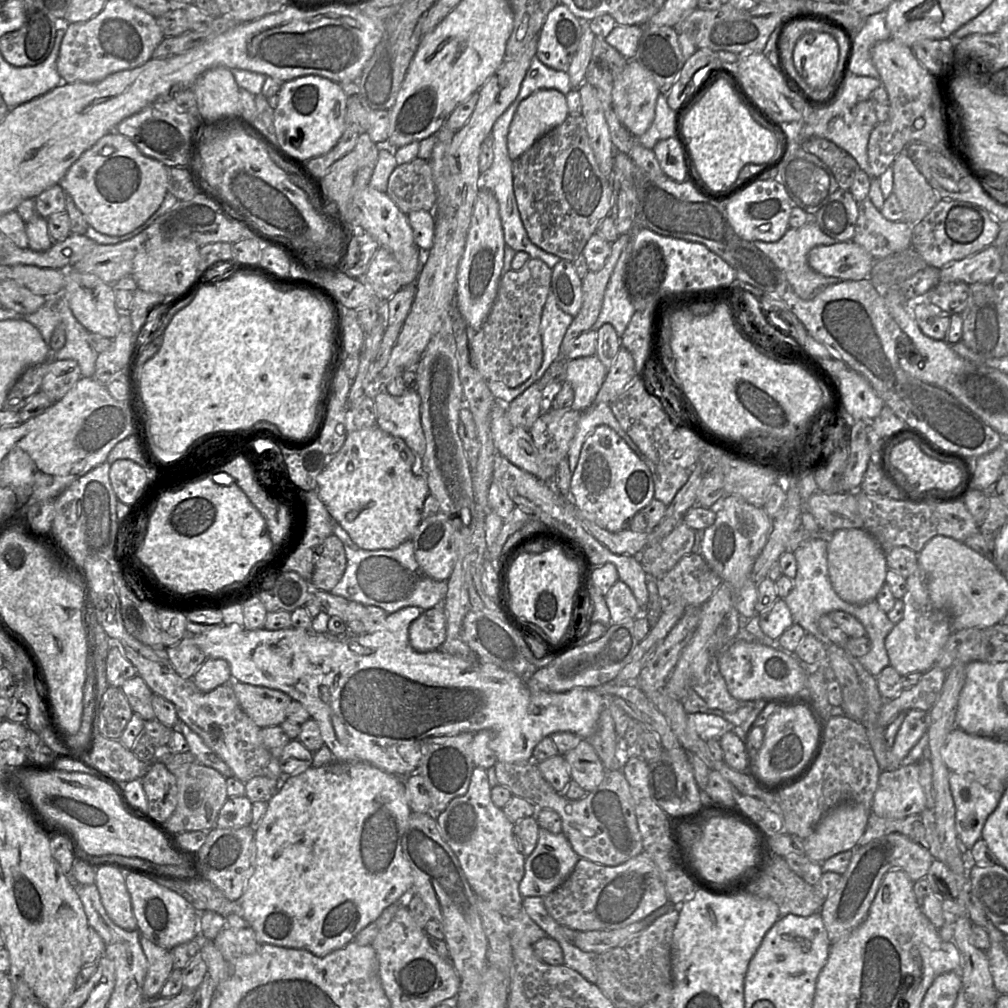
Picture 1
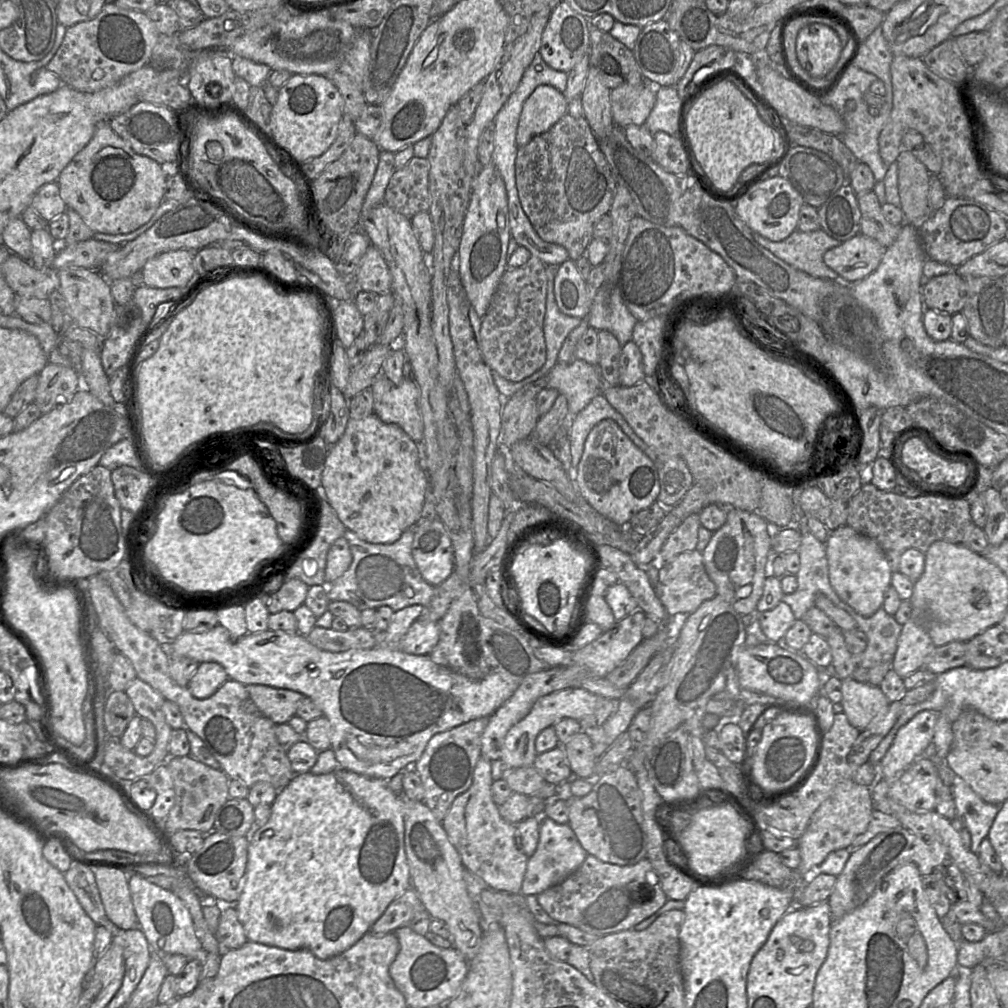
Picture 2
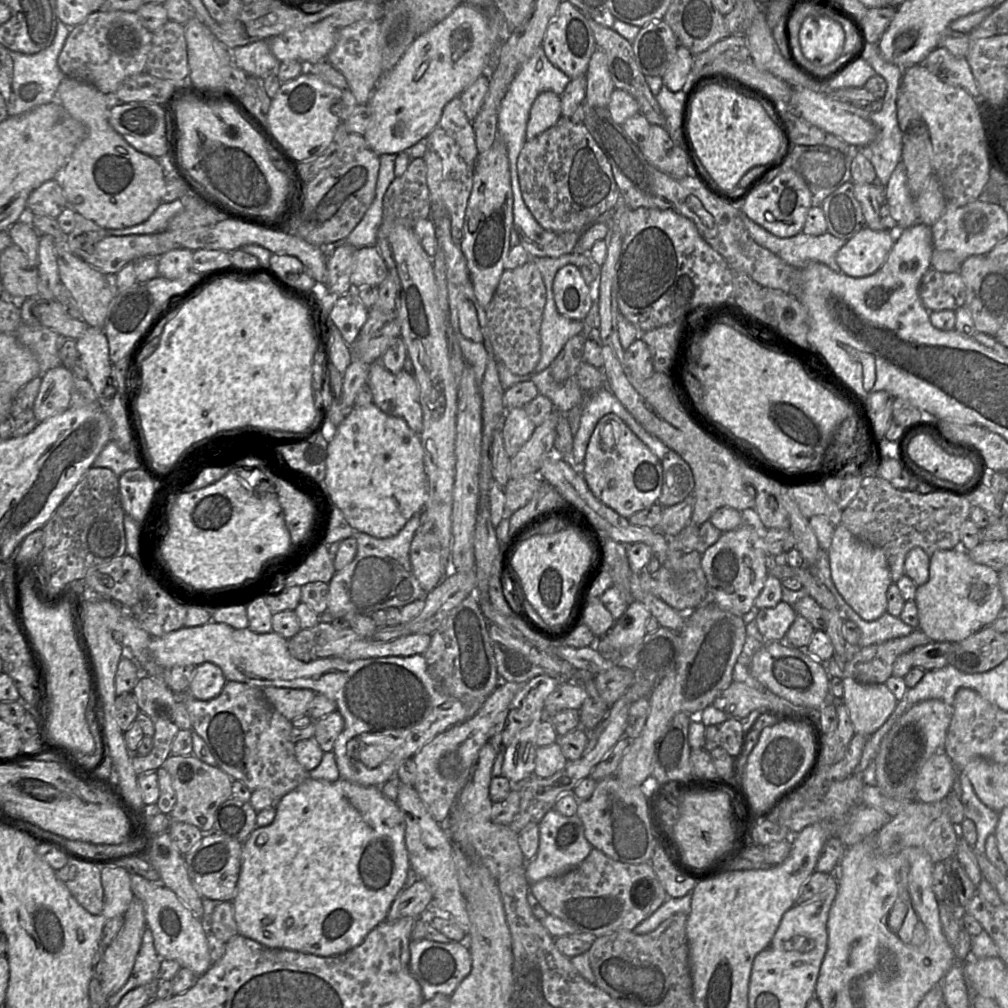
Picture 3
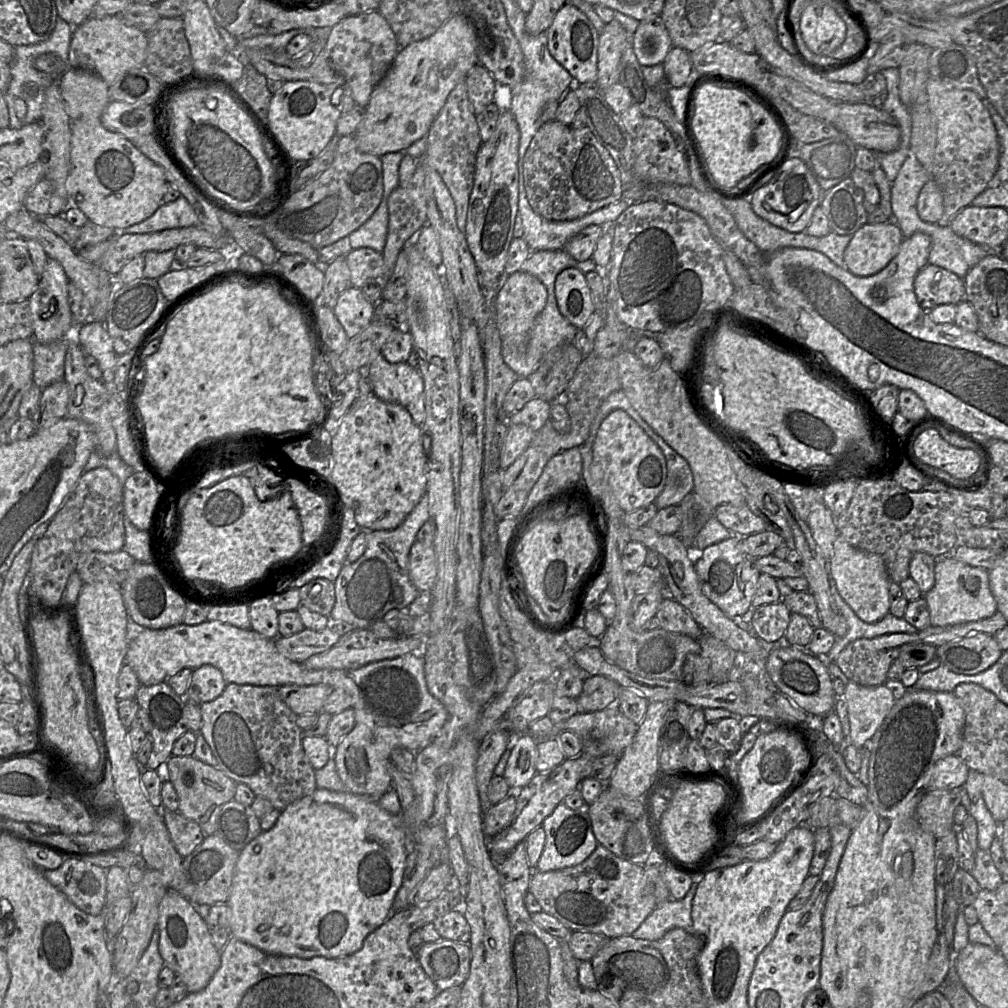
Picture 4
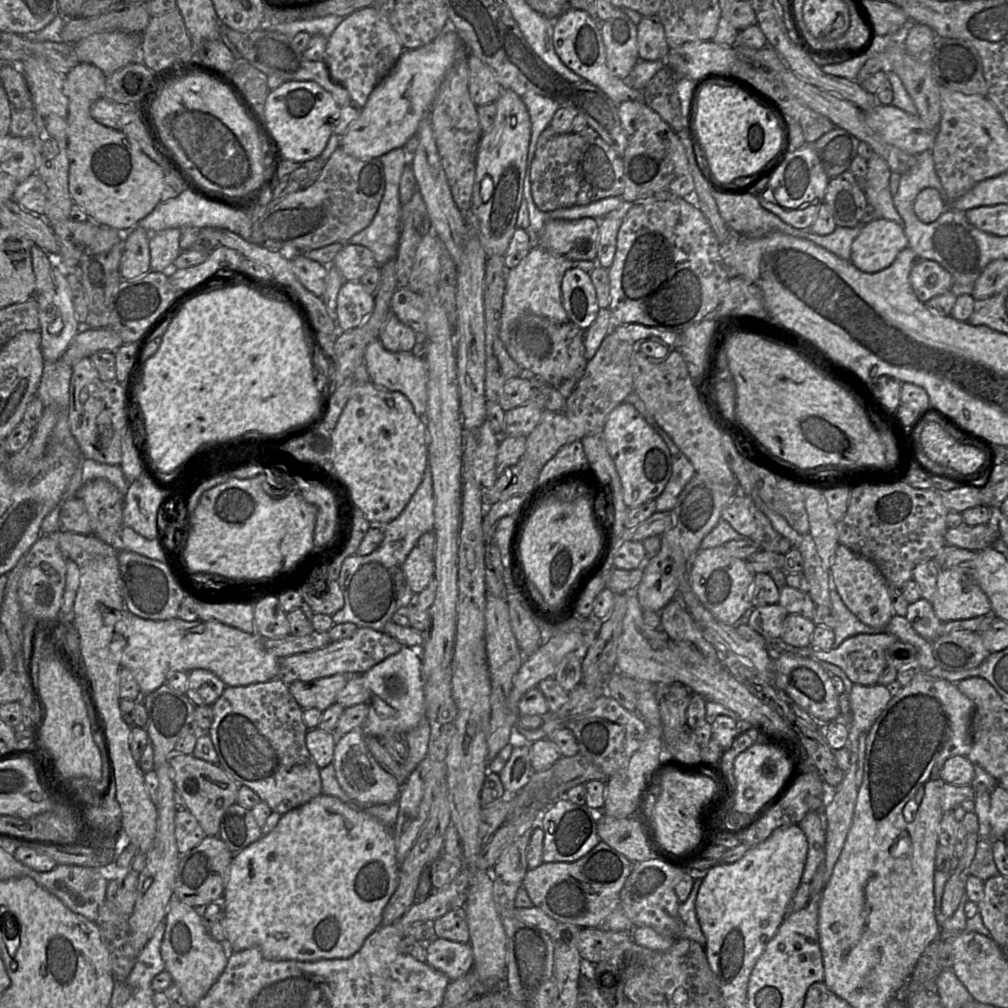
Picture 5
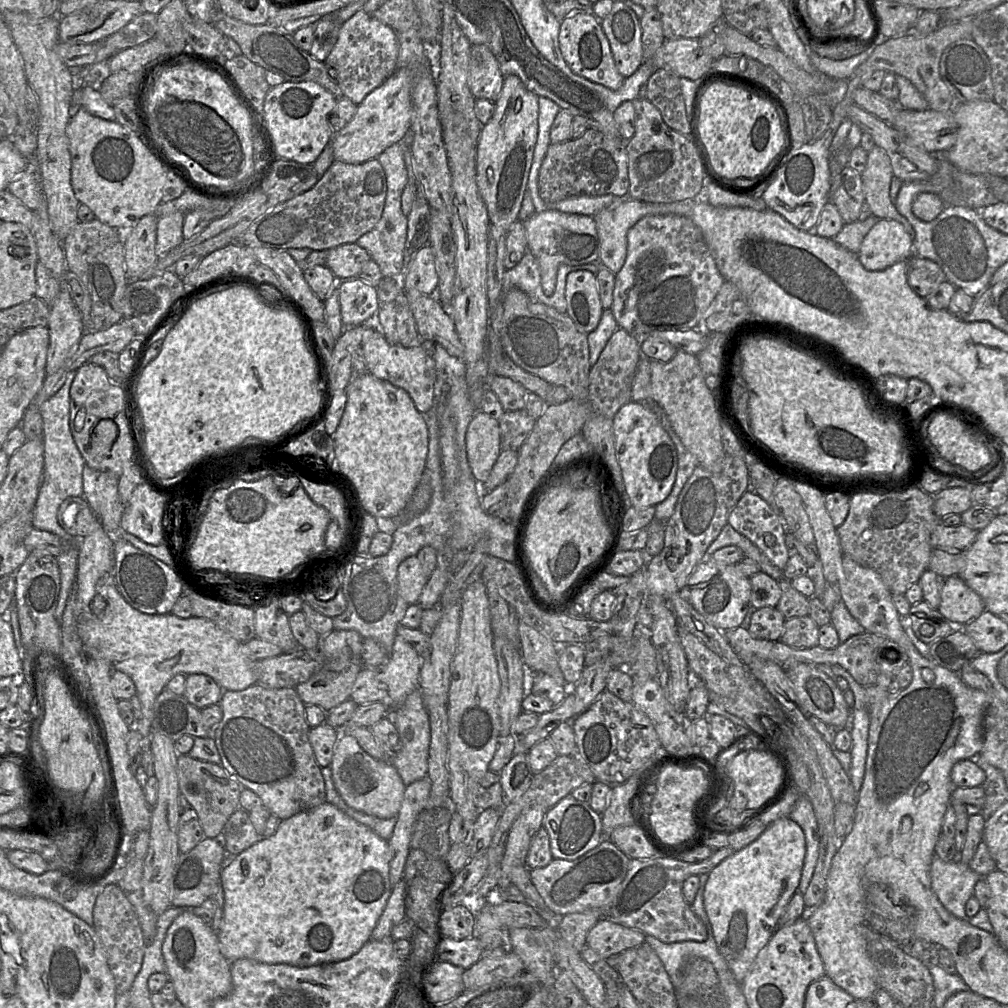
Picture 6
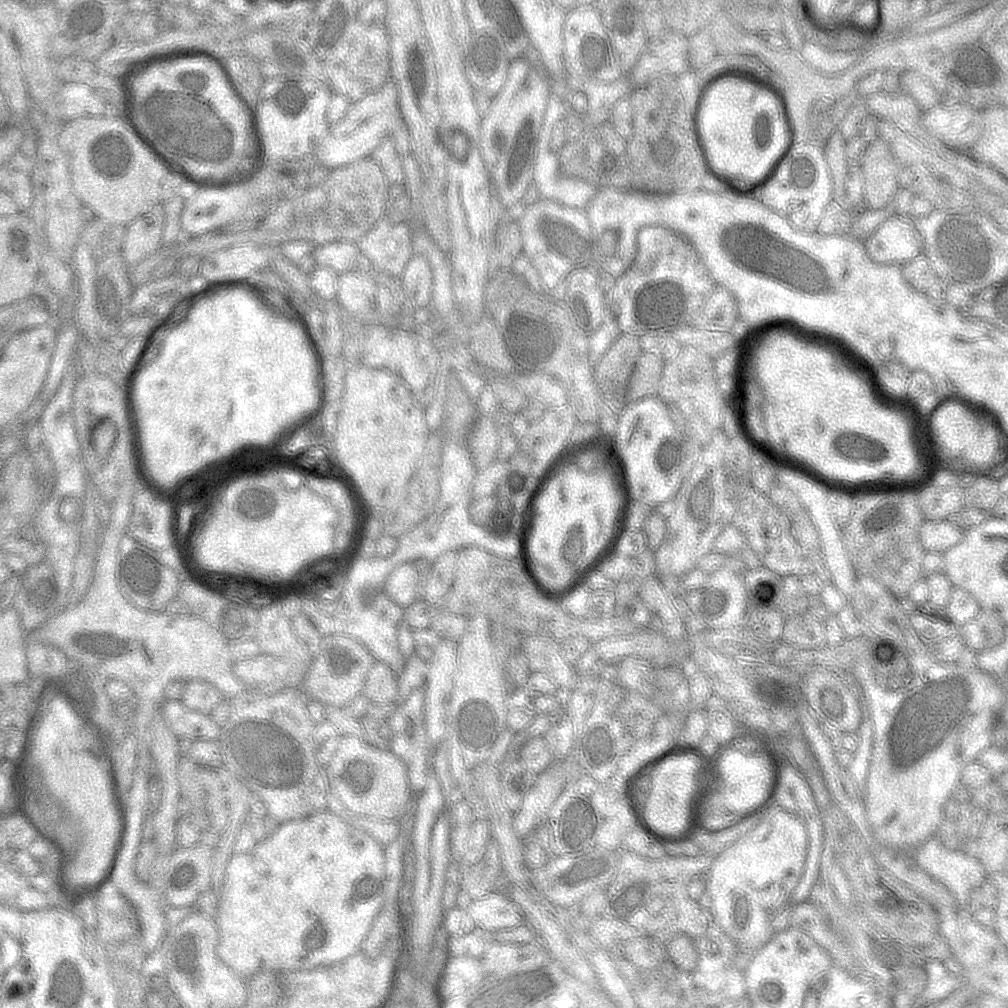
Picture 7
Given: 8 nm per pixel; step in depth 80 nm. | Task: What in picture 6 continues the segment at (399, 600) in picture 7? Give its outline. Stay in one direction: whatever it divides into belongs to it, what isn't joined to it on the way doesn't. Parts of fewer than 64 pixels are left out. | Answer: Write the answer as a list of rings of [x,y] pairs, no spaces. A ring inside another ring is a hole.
[[[417,555],[406,558],[398,567],[400,594],[409,605],[418,603],[428,579],[429,576]]]

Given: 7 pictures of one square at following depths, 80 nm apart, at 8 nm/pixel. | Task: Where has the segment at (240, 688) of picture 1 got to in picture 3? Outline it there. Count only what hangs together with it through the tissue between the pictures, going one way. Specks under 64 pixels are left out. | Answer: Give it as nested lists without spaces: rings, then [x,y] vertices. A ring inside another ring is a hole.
[[[265,687],[262,690],[270,704],[290,721],[306,715],[309,704],[317,695],[309,689]]]

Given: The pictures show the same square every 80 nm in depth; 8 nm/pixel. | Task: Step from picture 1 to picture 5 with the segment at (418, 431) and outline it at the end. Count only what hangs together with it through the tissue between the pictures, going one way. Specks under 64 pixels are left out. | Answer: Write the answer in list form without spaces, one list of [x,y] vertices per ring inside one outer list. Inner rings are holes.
[[[372,341],[365,350],[364,363],[370,381],[378,387],[404,394],[413,405],[415,413],[424,419],[427,411],[428,367],[425,359],[418,358],[412,352],[387,351],[381,341]]]

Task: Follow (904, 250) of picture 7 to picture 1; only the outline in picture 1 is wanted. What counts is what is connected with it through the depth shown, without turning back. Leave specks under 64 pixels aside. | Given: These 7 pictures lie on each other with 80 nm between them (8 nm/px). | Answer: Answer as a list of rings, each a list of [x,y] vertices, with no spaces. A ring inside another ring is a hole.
[[[853,241],[819,245],[807,256],[809,266],[817,273],[841,280],[869,279],[875,259]]]

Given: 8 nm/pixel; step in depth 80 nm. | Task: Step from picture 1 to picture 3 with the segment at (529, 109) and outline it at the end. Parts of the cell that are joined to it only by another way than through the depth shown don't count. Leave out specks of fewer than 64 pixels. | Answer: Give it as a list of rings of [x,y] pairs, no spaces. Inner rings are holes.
[[[552,91],[540,93],[530,110],[526,140],[530,141],[551,128],[561,117],[561,96]]]

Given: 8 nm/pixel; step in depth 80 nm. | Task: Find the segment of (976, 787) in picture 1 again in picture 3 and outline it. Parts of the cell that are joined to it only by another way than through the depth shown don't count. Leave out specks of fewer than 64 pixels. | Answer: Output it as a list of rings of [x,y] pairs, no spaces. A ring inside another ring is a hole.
[[[959,771],[958,779],[962,789],[960,801],[964,807],[964,815],[971,819],[976,826],[977,840],[974,845],[974,853],[984,853],[986,840],[990,834],[994,834],[999,814],[978,798],[971,781],[964,773]]]

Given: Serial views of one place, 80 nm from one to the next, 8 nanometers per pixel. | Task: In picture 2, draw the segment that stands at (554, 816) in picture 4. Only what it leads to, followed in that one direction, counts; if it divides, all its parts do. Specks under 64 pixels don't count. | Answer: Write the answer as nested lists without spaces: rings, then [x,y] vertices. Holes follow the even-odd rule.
[[[545,815],[540,818],[539,841],[534,854],[528,858],[521,893],[538,895],[555,886],[577,871],[588,853],[581,846],[569,824],[558,824]]]

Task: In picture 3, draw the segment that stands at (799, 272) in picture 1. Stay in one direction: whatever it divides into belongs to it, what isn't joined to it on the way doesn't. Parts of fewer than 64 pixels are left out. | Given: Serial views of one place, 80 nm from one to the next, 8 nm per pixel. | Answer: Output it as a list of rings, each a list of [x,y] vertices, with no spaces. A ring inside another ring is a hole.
[[[742,212],[742,219],[754,241],[795,268],[809,263],[823,263],[834,272],[841,272],[836,254],[847,240],[826,232],[818,236],[799,233],[789,238],[779,238],[756,224]]]

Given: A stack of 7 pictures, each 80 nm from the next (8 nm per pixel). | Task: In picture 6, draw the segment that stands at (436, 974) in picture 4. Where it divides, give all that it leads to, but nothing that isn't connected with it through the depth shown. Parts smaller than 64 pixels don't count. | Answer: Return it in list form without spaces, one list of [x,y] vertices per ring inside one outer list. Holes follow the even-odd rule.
[[[442,937],[439,954],[442,962],[468,969],[479,961],[483,954],[483,947],[480,941],[473,937],[462,940]]]

